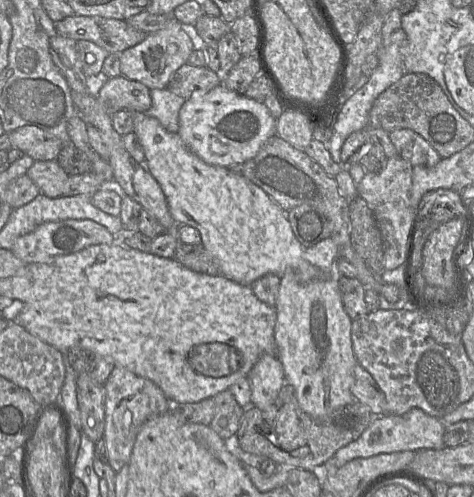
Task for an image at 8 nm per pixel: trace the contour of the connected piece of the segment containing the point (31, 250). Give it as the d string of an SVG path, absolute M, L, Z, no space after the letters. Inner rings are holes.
M66 219L47 222L19 237L11 251L26 264L44 263L55 257L80 251L90 245L111 244L117 240L105 226L92 219Z

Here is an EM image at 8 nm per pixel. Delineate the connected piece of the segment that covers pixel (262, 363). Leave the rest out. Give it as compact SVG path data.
M262 354L247 376L252 406L267 409L276 401L285 384L284 367L274 354Z

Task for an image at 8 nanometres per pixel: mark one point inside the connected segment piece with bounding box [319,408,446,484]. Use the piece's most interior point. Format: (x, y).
(415, 430)

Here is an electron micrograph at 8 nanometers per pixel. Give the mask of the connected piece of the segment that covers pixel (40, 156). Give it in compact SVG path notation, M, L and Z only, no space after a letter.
M23 126L9 132L12 149L19 149L34 161L56 160L63 143L37 126Z

